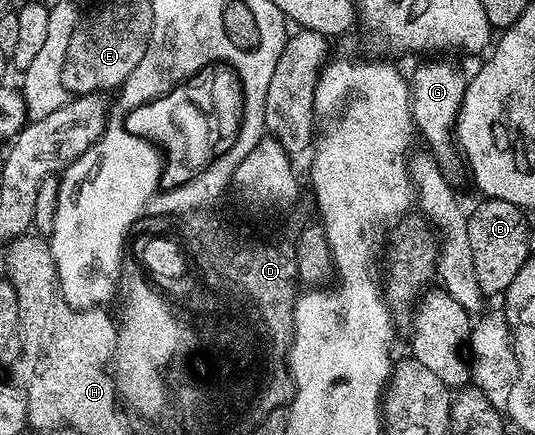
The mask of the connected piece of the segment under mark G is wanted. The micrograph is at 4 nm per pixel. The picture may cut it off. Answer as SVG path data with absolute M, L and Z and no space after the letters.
M422 63L414 71L414 76L409 76L410 84L410 112L414 118L414 125L419 136L426 138L429 150L443 168L449 169L454 162L459 162L460 155L456 150L456 124L458 110L464 101L464 93L468 82L467 76L461 75L450 63Z

